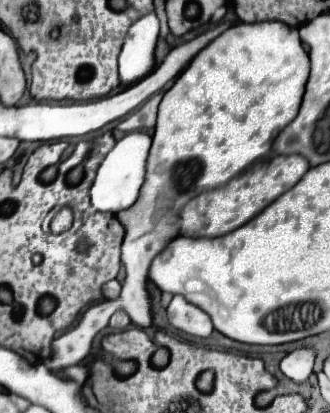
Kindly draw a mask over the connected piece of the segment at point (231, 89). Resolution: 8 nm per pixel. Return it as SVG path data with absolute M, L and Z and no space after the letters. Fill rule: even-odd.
M258 22L258 24L236 24L220 34L214 42L210 42L192 64L178 76L174 86L164 94L158 110L158 124L152 138L152 148L148 156L148 178L142 186L140 198L128 210L118 212L118 220L122 222L126 236L122 242L122 264L126 268L126 280L120 292L120 298L98 302L90 306L76 328L62 334L52 342L52 358L44 360L50 370L60 370L72 364L82 364L90 354L90 346L94 336L108 326L110 316L116 310L124 310L130 320L142 328L150 324L150 292L148 292L148 268L150 258L154 258L170 240L178 236L178 212L184 208L188 200L198 196L204 190L214 190L236 174L246 170L258 158L264 158L272 150L272 142L278 132L294 120L298 108L302 104L302 92L306 80L310 76L310 58L302 48L298 28L292 28L284 22Z

